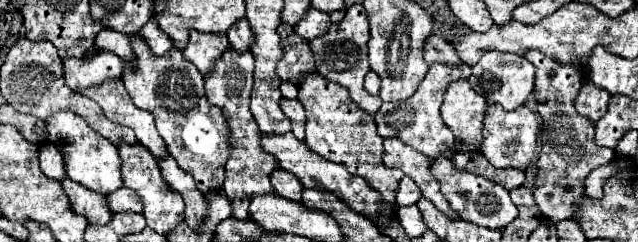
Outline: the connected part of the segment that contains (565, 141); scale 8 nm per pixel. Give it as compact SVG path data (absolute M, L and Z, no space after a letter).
M528 51L526 59L536 67L534 95L538 101L538 113L542 115L540 131L540 157L536 163L536 189L534 201L542 215L554 223L572 217L572 205L584 195L584 179L600 165L614 159L614 149L598 147L594 143L594 123L574 111L574 95L582 87L582 77L576 67L562 67L540 51Z

